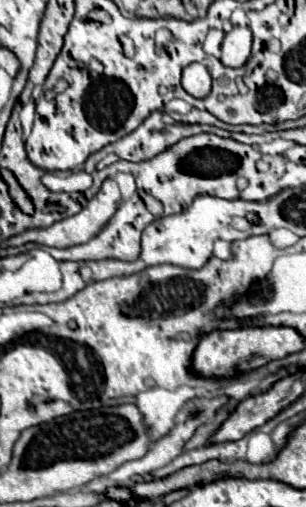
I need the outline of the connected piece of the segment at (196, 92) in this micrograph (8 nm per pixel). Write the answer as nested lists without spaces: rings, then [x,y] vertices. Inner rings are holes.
[[[202,62],[190,64],[182,72],[182,86],[194,98],[206,98],[212,90],[212,76]]]

